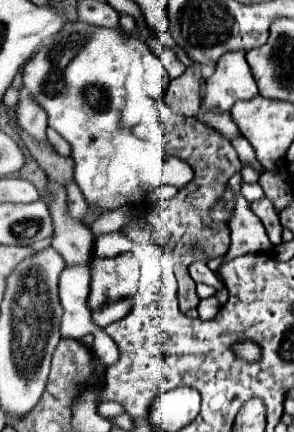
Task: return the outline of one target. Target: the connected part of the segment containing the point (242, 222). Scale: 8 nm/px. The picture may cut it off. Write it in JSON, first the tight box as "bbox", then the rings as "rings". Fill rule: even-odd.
{"bbox":[223,173,273,263],"rings":[[[236,173],[231,179],[229,179],[229,185],[233,187],[235,191],[235,197],[237,197],[237,209],[235,209],[235,215],[229,223],[229,229],[231,229],[231,245],[229,245],[229,251],[227,255],[223,257],[223,263],[225,261],[231,261],[239,255],[245,255],[245,253],[267,253],[273,249],[269,237],[267,237],[267,231],[263,229],[259,217],[255,217],[255,213],[251,213],[251,209],[247,207],[247,201],[241,197],[241,173]]]}

